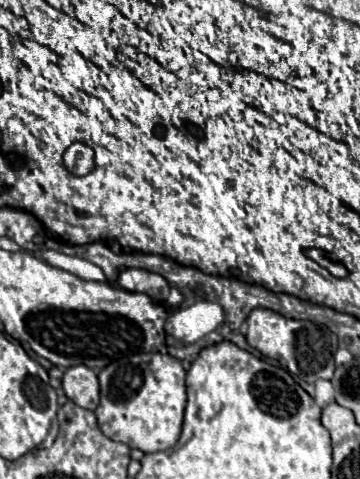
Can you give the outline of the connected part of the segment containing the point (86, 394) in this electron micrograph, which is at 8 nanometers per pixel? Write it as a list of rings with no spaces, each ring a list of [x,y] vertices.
[[[86,365],[68,367],[62,377],[62,389],[70,401],[94,411],[100,403],[100,385],[96,373]]]

